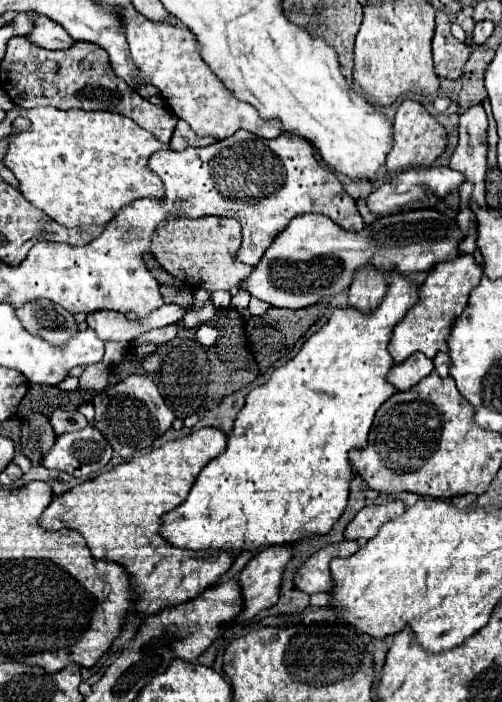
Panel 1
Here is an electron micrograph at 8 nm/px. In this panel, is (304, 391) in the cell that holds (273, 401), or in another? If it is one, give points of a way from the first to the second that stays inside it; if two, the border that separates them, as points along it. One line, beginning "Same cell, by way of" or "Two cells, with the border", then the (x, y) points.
Same cell, by way of (287, 397)

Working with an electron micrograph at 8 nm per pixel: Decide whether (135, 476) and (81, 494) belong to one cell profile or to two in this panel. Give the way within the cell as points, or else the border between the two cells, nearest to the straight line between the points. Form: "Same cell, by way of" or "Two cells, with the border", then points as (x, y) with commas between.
Same cell, by way of (137, 481), (121, 483)

